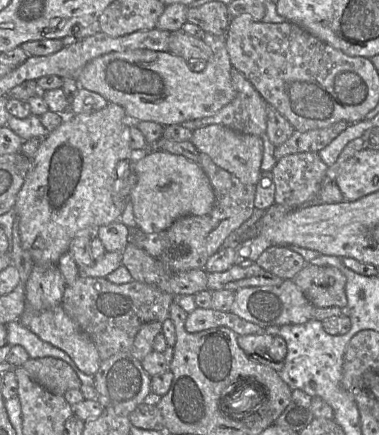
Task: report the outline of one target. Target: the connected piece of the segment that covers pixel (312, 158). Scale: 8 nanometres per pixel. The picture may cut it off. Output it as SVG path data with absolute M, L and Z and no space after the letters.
M303 152L284 156L271 173L275 183L275 203L297 209L315 199L329 167L318 152Z

